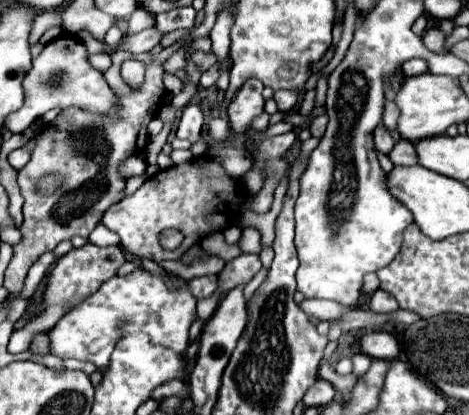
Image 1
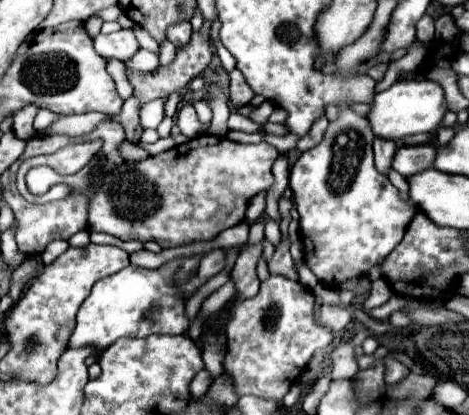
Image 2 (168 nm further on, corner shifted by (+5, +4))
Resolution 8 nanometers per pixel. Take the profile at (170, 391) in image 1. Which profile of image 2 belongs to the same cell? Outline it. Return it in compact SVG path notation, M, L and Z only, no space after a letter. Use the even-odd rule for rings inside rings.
M200 371L192 380L190 384L190 392L193 397L199 398L207 392L207 389L211 385L213 380L211 379L207 371Z

